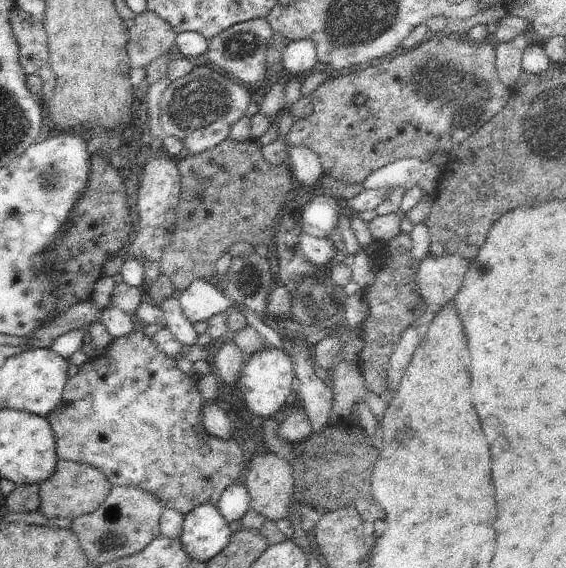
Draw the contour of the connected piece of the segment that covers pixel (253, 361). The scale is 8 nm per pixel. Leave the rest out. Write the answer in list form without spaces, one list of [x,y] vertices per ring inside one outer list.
[[[266,348],[245,360],[233,391],[243,401],[249,413],[263,418],[273,418],[283,409],[283,405],[288,403],[288,397],[293,393],[291,381],[297,376],[291,361],[289,353],[275,348]]]

